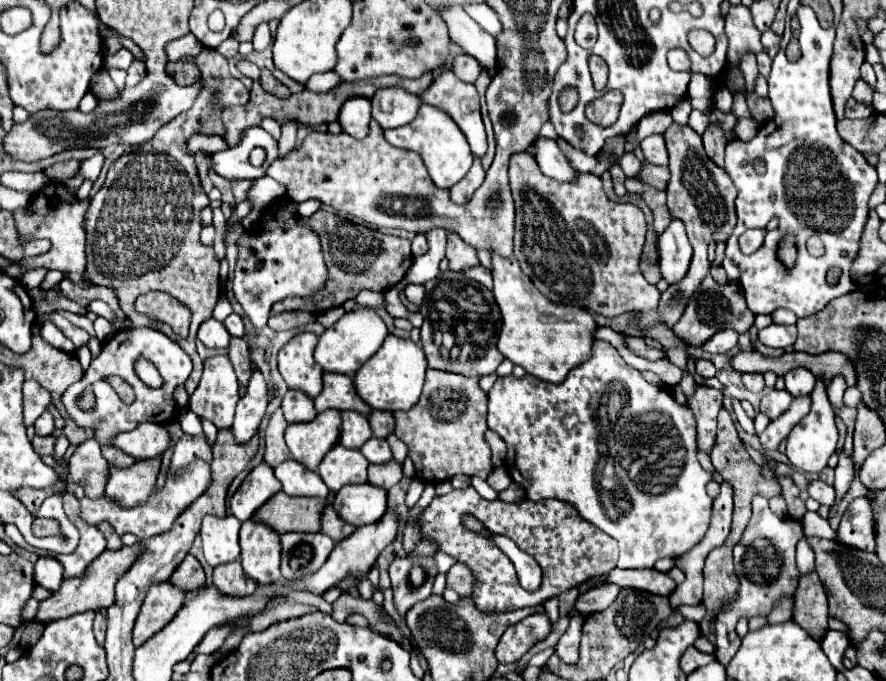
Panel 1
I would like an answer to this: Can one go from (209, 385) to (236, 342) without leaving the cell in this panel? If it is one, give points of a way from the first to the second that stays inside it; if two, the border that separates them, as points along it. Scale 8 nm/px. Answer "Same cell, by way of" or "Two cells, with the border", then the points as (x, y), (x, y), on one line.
Two cells, with the border (226, 354), (229, 356), (229, 359), (233, 364), (238, 379), (238, 390), (240, 396)

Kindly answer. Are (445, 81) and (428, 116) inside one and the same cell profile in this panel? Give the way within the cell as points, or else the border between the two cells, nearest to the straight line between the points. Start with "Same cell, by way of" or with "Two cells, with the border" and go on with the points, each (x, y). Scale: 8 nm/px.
Two cells, with the border (422, 104), (437, 107), (437, 109), (449, 115), (465, 134), (474, 156)

